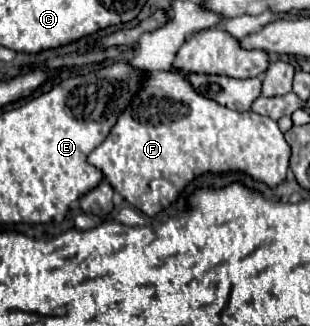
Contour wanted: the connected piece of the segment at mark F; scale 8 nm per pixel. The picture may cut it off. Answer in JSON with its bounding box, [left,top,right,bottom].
[87,71,291,217]

